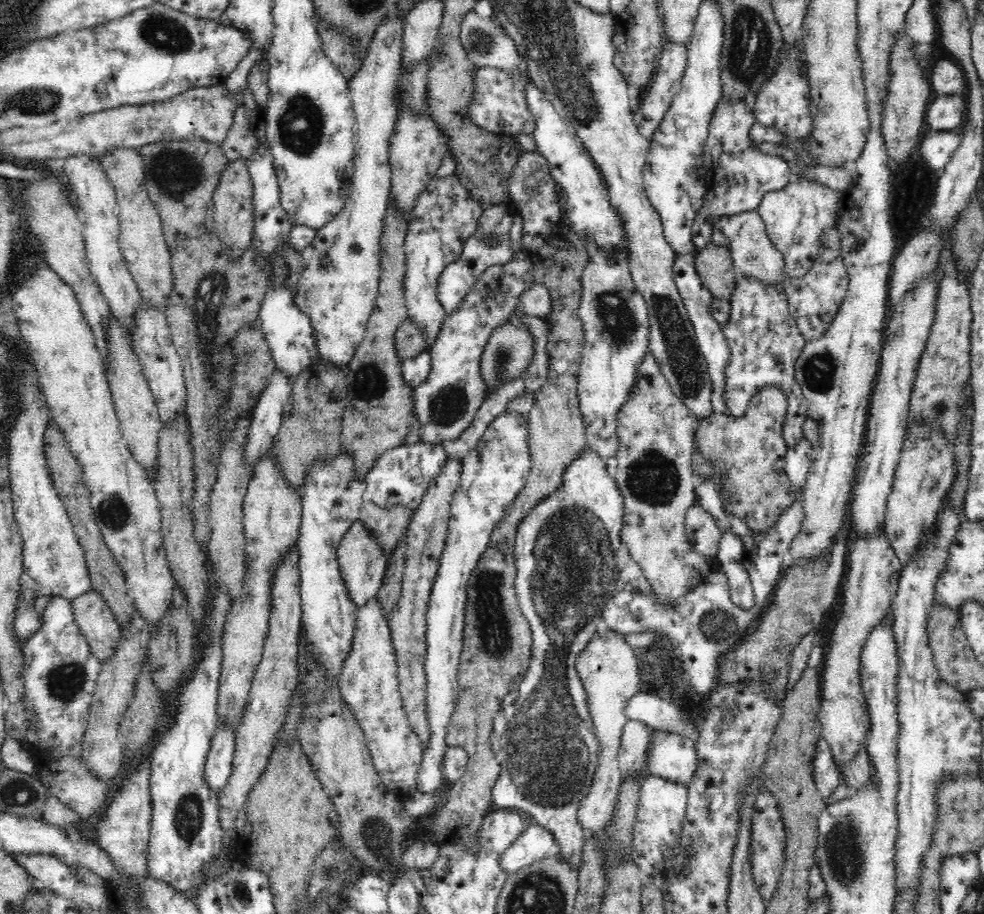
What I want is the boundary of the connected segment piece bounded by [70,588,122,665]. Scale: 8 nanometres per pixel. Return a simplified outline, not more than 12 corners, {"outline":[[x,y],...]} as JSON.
{"outline":[[93,588],[70,601],[91,653],[106,664],[121,629]]}

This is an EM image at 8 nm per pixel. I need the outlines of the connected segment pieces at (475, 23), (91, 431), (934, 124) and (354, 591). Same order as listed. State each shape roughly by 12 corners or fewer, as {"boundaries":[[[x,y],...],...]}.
{"boundaries":[[[474,8],[464,16],[460,44],[474,66],[526,71],[517,44]],[[72,287],[11,297],[50,418],[152,630],[175,586],[154,485],[123,439]],[[961,93],[935,95],[925,120],[935,131],[959,131],[967,109]],[[358,520],[341,538],[338,563],[358,608],[387,571],[378,539]]]}

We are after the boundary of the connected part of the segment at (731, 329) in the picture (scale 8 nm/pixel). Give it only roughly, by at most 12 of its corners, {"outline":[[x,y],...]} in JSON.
{"outline":[[736,278],[723,370],[730,415],[764,386],[787,398],[783,437],[803,438],[794,365],[807,339],[783,282]]}

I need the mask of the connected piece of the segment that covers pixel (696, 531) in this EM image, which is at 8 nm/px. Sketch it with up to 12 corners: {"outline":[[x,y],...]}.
{"outline":[[698,503],[688,509],[685,532],[693,551],[720,571],[722,533]]}

